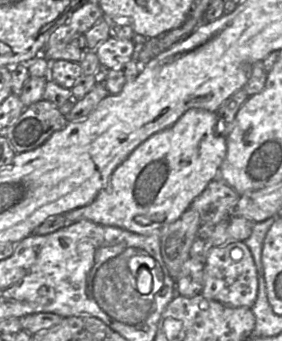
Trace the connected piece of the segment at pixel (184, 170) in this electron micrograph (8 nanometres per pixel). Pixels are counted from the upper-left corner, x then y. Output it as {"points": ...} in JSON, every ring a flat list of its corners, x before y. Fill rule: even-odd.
{"points":[[196,108,189,109,172,126,150,136,142,144,136,147,132,153,113,171,107,186,97,194,96,198,90,204,71,210,63,215,65,215,70,223,87,219,99,225,121,228,138,235,149,236,153,233,159,233,166,225,179,219,181,215,190,208,194,199,204,191,209,182,219,176,220,166,227,154,227,140,226,137,221,136,216,132,216,122,216,112]]}

